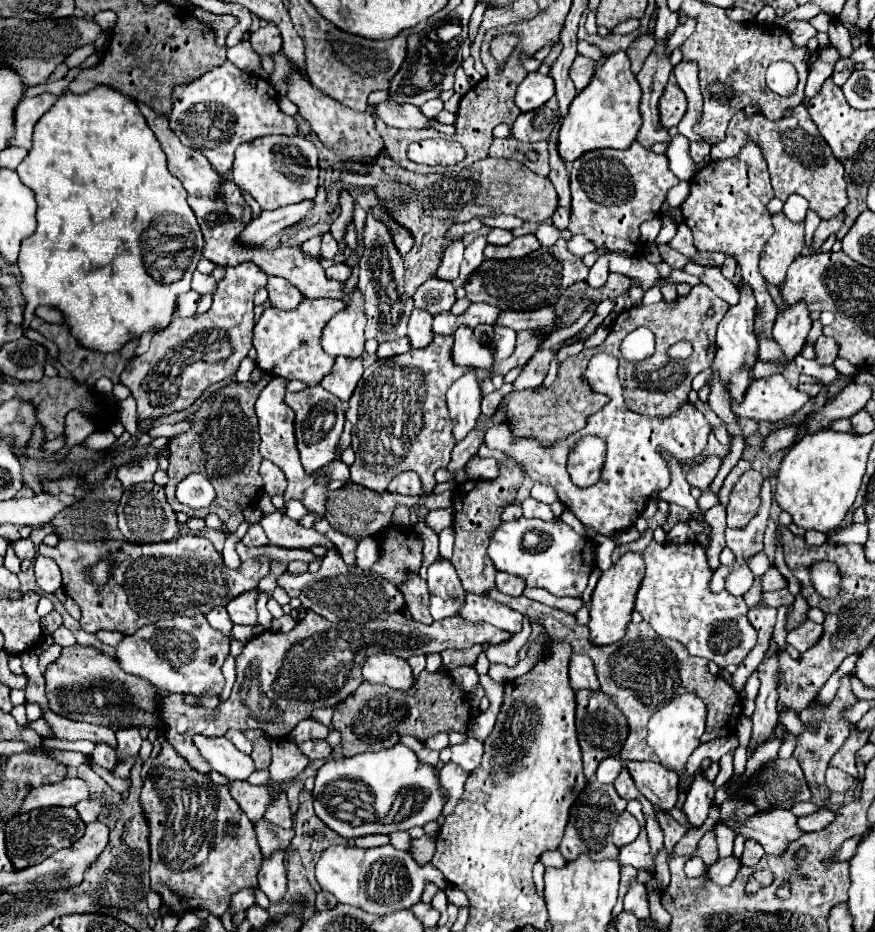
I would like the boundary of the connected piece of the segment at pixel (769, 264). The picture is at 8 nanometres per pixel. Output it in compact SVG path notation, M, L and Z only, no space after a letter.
M782 212L772 216L774 234L760 254L760 272L766 282L782 286L788 266L804 250L804 222L794 224Z

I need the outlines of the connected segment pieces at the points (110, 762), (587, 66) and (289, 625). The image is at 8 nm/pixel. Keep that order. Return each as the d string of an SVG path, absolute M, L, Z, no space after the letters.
M104 742L96 744L96 748L100 748L100 750L94 750L94 752L92 752L94 762L96 762L96 764L100 764L102 768L106 768L106 770L112 770L112 768L114 768L114 760L116 760L114 750L112 750L110 746L106 746Z
M576 56L574 64L570 68L570 78L572 78L576 90L584 90L590 84L594 72L596 72L596 62L594 60L590 60L586 56Z
M284 614L282 618L272 620L270 630L272 630L272 632L290 632L294 626L296 626L296 622L292 620L292 616L290 616L290 614Z

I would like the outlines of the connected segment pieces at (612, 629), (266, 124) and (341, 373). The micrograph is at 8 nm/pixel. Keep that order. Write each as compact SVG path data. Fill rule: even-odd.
M626 552L616 564L612 564L612 568L602 572L590 600L590 622L588 622L590 644L606 646L624 638L626 624L630 622L630 614L634 610L634 600L636 600L636 592L640 588L642 576L644 576L642 554L634 554L634 552Z
M224 62L220 68L214 68L192 82L178 84L178 88L172 90L172 112L168 120L170 130L180 138L180 142L202 152L216 172L230 172L234 162L234 150L244 142L250 142L266 134L296 136L296 120L280 112L270 82L236 68L232 62Z
M336 358L336 364L332 368L332 372L328 376L322 378L322 388L326 388L328 392L332 392L336 398L340 398L342 402L350 400L360 376L362 376L364 368L362 368L362 358L360 360L342 360Z

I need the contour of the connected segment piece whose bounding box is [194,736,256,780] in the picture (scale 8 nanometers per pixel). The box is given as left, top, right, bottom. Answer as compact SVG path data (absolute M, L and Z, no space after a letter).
M194 736L194 744L210 762L210 766L228 780L246 780L252 772L256 772L254 760L236 750L234 744L226 738L210 740L206 736Z

